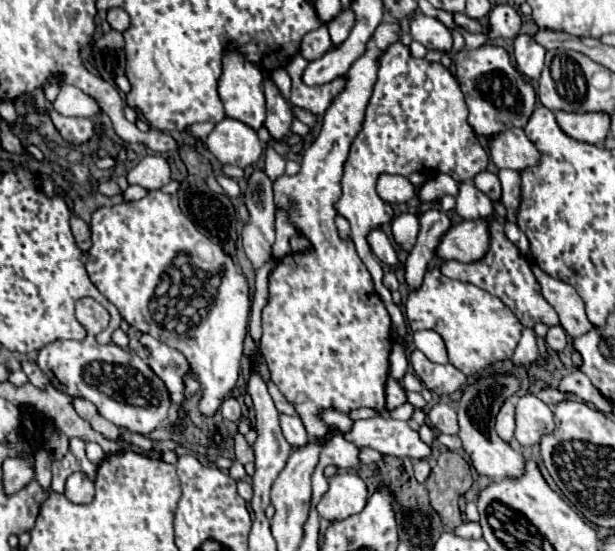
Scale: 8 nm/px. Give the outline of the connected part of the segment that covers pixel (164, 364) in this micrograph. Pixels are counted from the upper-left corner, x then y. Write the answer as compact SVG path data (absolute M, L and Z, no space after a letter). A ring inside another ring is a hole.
M142 334L140 344L150 352L148 356L148 366L154 370L154 374L166 384L168 394L172 398L172 412L178 414L178 420L172 424L174 432L184 432L186 430L186 386L184 378L192 374L192 366L188 366L188 360L180 350L170 348L168 344L152 338L150 334Z

